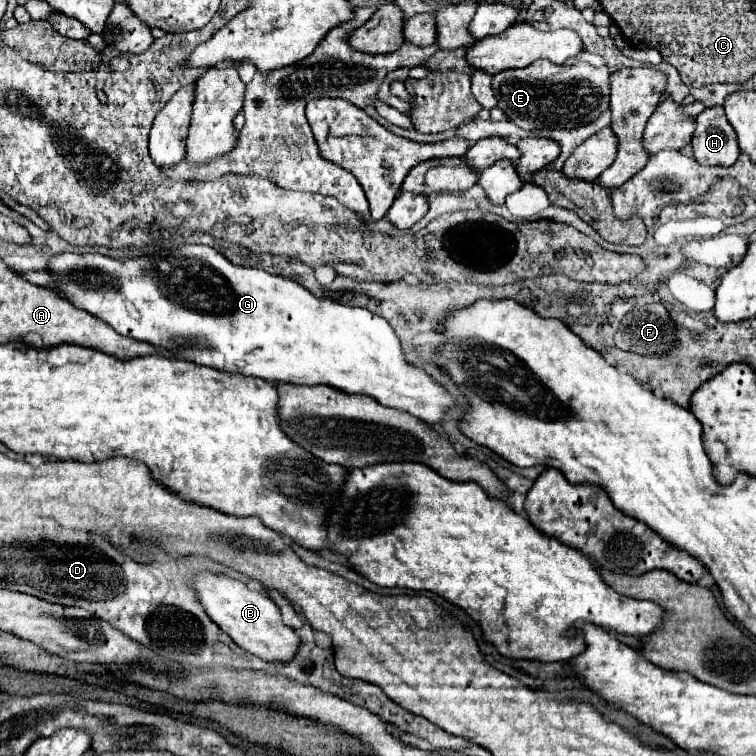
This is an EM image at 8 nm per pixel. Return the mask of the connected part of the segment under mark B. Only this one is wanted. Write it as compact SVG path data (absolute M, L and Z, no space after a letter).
M199 573L197 583L193 585L197 591L197 597L209 617L247 653L265 659L265 661L283 661L289 663L301 645L299 635L295 629L287 627L281 621L281 611L279 607L269 599L269 595L261 591L249 589L245 583L225 577L225 575L215 575L215 573Z

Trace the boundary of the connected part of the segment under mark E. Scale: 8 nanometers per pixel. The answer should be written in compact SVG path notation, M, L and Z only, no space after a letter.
M581 51L571 65L555 65L547 59L533 61L523 69L507 69L493 75L497 107L521 129L573 129L587 125L609 109L609 69L599 55Z

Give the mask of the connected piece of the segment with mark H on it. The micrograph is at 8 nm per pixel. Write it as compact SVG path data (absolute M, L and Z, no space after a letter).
M721 105L707 107L697 115L697 129L693 133L693 155L701 165L733 165L739 157L735 129L729 125Z

